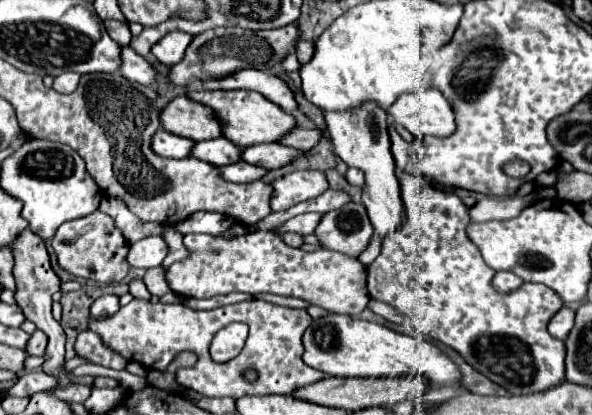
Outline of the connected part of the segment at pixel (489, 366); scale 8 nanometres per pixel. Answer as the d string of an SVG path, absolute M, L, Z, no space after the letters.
M389 126L391 151L400 176L400 198L404 204L404 222L382 240L378 258L366 266L366 282L370 298L380 300L396 308L400 314L412 320L416 332L424 338L446 344L456 350L472 368L504 386L512 394L532 394L548 390L564 380L564 342L550 336L548 322L562 308L562 300L554 290L542 284L524 282L518 290L498 292L492 286L494 270L484 262L478 248L472 246L466 228L470 224L468 206L454 194L432 186L430 180L408 170L409 144L392 126Z

